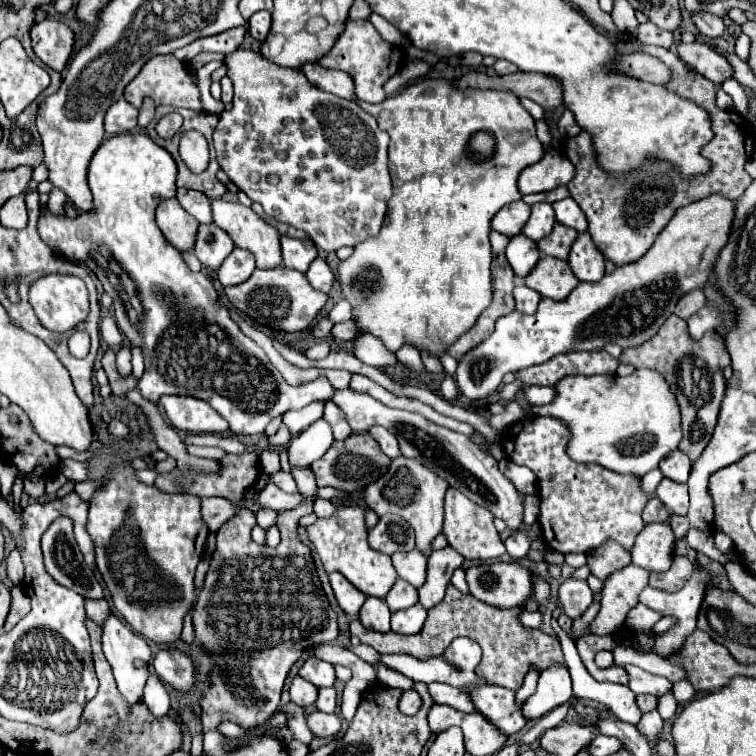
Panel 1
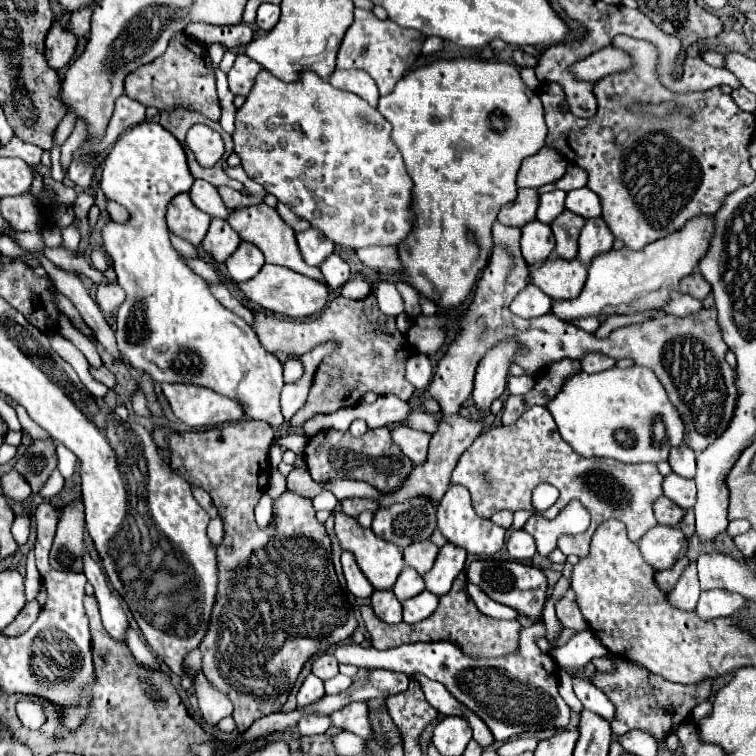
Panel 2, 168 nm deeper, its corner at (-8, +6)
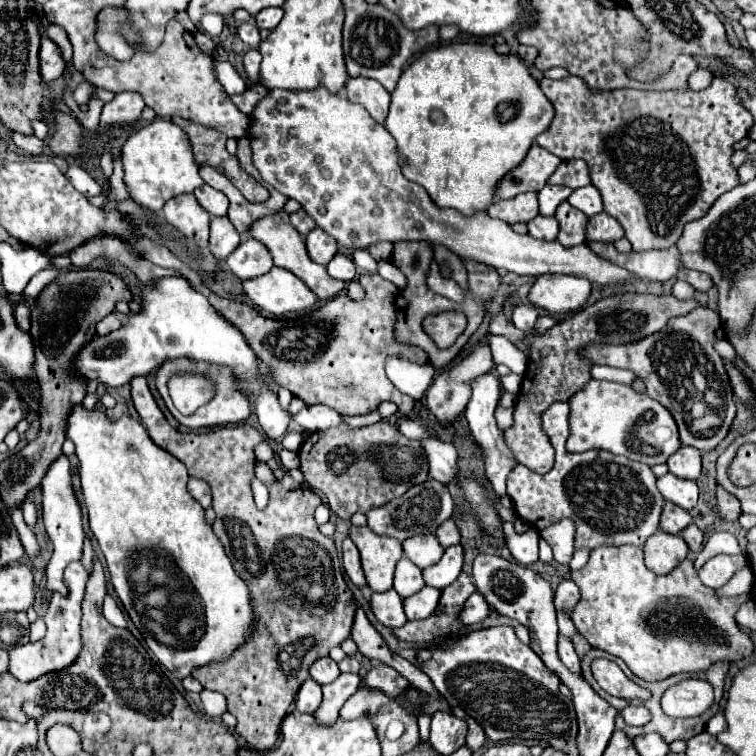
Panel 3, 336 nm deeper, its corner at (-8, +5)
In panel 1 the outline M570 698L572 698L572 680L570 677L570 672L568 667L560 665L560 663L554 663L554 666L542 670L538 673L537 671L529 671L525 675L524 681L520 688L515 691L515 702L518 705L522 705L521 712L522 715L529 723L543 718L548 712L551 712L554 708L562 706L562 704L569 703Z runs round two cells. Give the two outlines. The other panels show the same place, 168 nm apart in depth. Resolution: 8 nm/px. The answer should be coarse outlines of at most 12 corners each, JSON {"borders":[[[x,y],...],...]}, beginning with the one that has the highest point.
{"borders":[[[568,667],[539,673],[535,693],[522,703],[529,723],[569,703]],[[529,671],[520,688],[515,691],[515,702],[523,701],[535,693],[539,673]]]}

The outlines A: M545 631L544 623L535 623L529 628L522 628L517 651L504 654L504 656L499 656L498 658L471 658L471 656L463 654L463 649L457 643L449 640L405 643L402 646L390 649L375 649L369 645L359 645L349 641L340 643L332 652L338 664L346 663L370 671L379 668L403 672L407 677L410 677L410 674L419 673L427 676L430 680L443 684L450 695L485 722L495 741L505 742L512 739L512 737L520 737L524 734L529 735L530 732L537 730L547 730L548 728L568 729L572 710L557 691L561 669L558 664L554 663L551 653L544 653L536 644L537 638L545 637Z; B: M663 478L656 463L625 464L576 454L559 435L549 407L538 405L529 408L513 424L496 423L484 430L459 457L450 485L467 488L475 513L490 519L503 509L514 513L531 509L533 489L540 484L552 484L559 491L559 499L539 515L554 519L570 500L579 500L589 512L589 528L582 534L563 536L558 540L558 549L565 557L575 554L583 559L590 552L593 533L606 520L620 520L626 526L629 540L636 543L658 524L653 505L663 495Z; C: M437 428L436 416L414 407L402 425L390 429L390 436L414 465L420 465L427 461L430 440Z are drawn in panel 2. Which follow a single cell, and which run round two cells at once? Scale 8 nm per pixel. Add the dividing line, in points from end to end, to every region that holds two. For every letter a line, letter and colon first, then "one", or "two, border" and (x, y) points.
A: one
B: one
C: two, border (402, 424), (424, 430), (431, 435)

